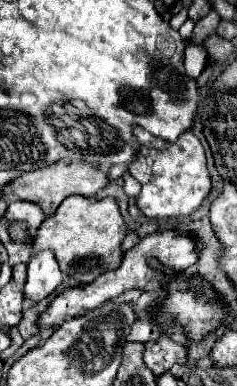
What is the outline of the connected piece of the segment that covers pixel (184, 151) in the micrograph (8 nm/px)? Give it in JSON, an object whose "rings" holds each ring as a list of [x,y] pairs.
{"rings":[[[134,128],[134,136],[140,140],[140,154],[138,160],[130,164],[130,174],[142,186],[136,198],[140,212],[150,220],[166,220],[194,214],[212,190],[212,180],[200,140],[192,132],[186,132],[186,136],[180,136],[176,142],[162,142],[142,128]]]}

